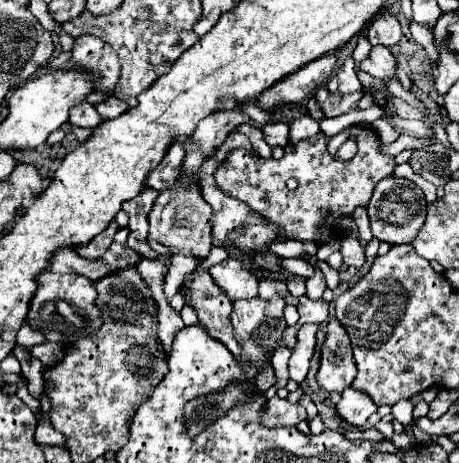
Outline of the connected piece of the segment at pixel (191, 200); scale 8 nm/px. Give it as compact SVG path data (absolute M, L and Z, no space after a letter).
M178 177L172 189L162 191L156 198L152 211L148 215L150 221L150 237L164 243L172 253L180 255L192 255L198 259L206 259L212 247L212 209L202 199L200 189L196 189L194 183L188 183L186 179Z

